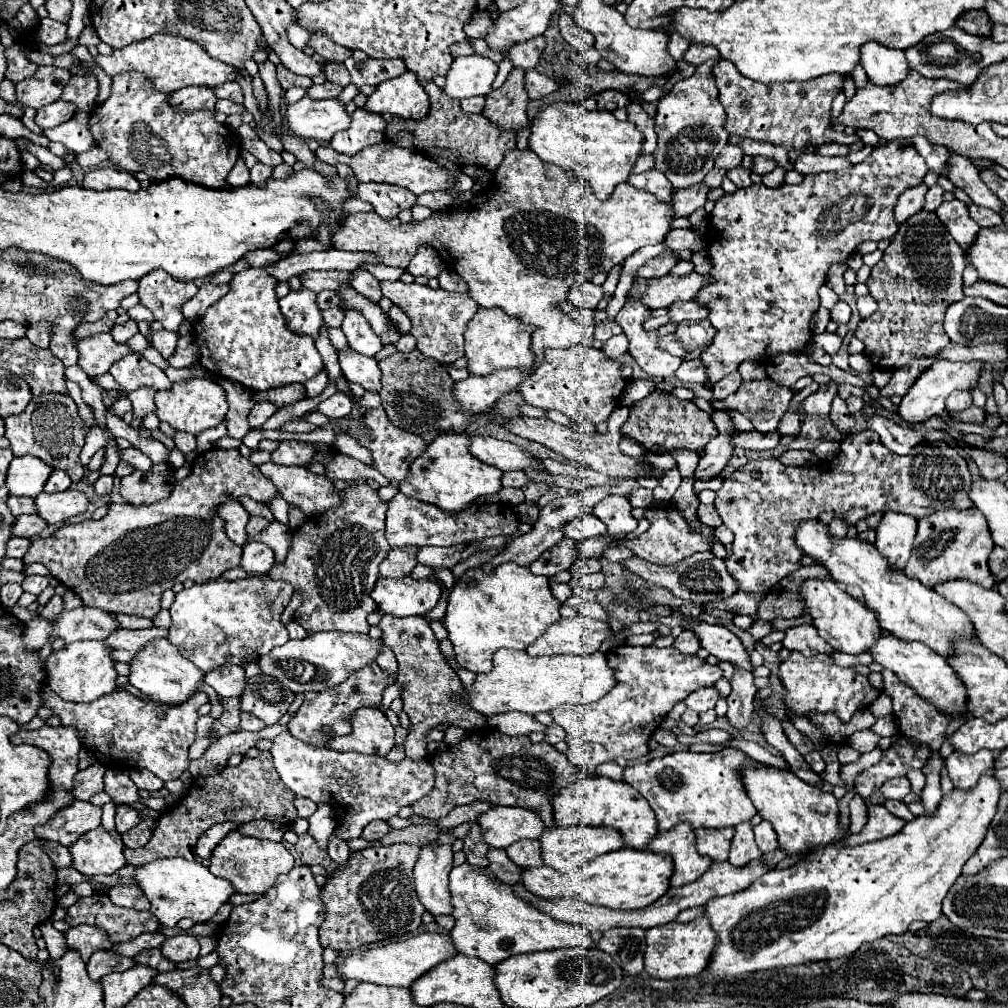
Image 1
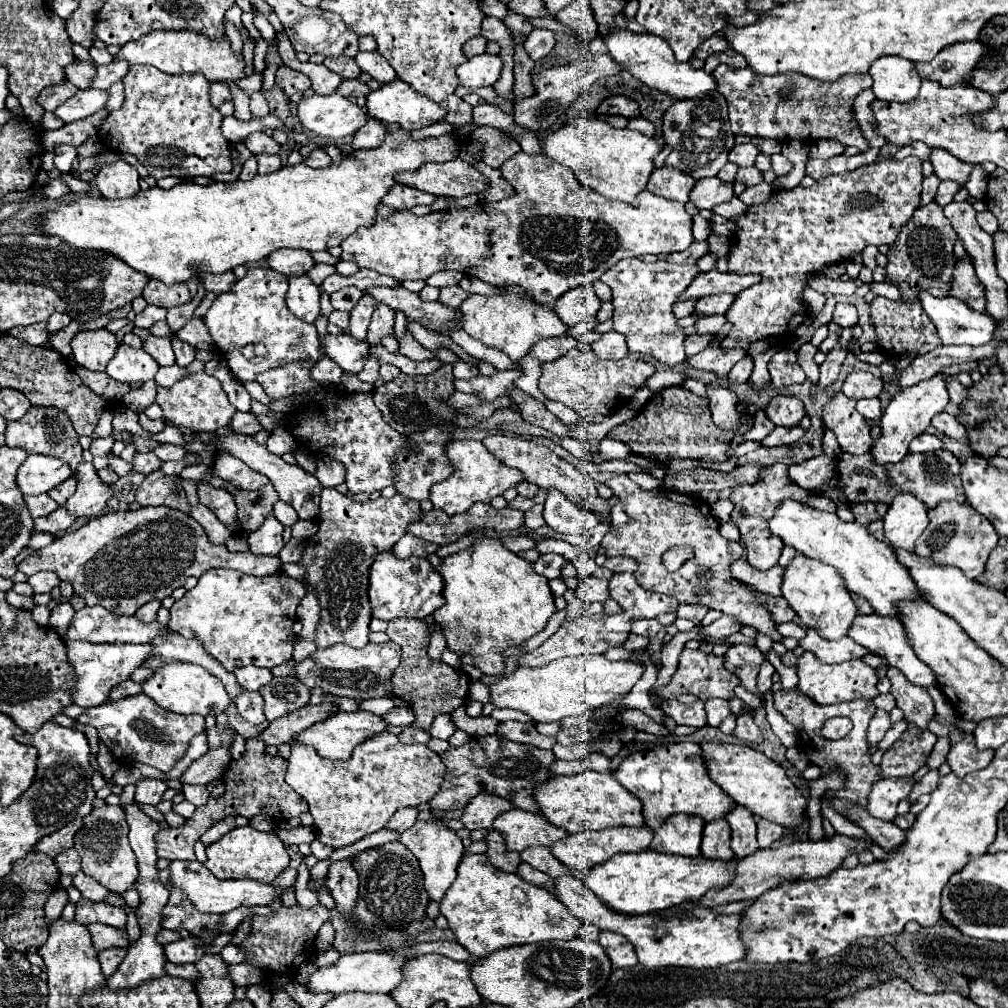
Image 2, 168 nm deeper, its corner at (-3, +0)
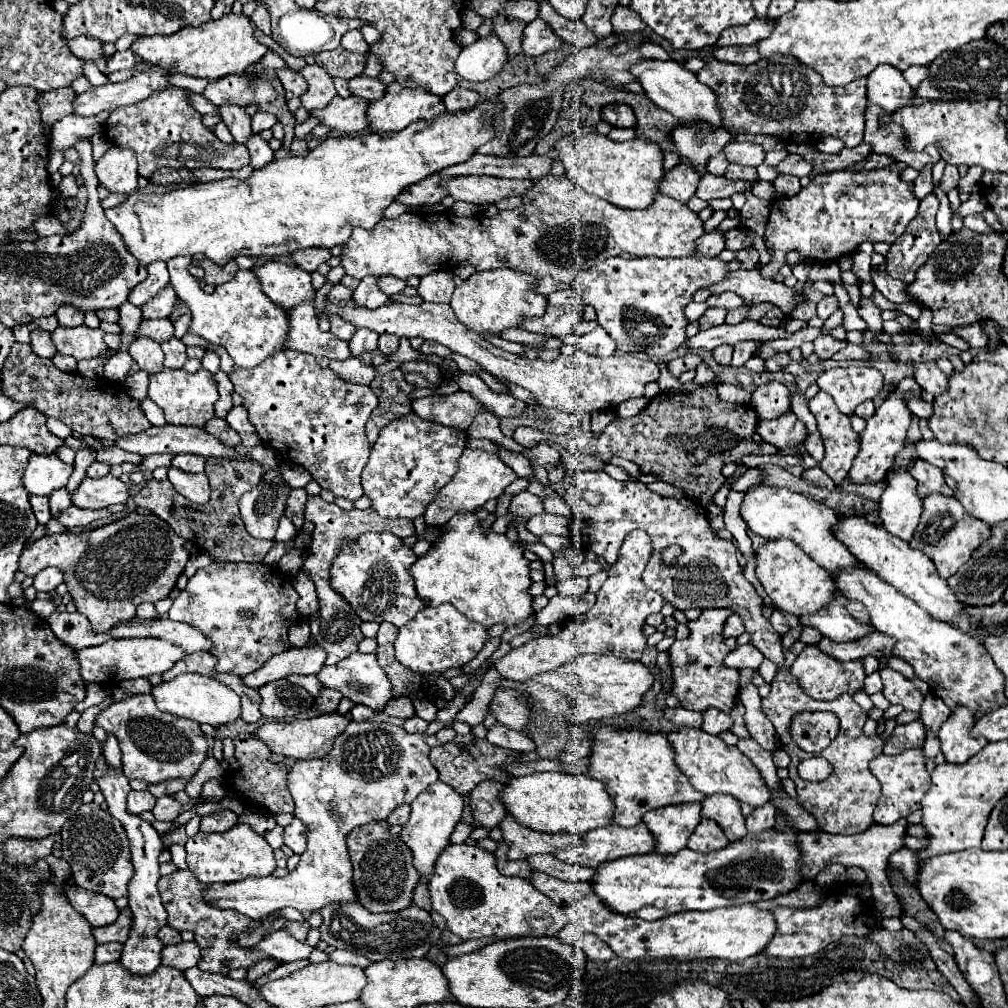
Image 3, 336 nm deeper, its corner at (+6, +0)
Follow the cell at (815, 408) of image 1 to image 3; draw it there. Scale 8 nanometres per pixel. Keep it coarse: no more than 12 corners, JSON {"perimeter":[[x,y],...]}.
{"perimeter":[[824,334],[814,340],[822,360],[832,358],[846,342]]}

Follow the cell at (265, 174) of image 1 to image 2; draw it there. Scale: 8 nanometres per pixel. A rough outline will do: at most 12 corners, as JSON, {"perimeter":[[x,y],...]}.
{"perimeter":[[257,156],[259,174],[273,174],[283,166],[279,156]]}

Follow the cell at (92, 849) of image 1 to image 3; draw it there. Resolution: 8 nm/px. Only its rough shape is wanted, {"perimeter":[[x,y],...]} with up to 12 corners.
{"perimeter":[[82,804],[62,826],[72,880],[112,900],[134,876],[120,820]]}

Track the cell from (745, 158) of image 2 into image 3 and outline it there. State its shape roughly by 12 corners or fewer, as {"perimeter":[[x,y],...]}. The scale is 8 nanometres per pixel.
{"perimeter":[[730,140],[728,162],[758,166],[766,152],[760,144]]}

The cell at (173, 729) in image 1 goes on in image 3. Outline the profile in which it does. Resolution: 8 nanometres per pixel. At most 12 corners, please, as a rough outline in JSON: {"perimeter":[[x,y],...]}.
{"perimeter":[[152,694],[110,704],[130,780],[192,778],[208,752],[200,724]]}

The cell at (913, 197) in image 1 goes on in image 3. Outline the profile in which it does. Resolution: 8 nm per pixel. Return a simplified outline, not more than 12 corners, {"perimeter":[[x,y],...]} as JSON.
{"perimeter":[[932,164],[914,180],[914,194],[922,200],[932,190]]}

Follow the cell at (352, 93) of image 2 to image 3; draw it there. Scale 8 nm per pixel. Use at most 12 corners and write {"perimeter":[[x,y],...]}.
{"perimeter":[[356,76],[350,80],[354,96],[378,100],[386,92],[380,78]]}

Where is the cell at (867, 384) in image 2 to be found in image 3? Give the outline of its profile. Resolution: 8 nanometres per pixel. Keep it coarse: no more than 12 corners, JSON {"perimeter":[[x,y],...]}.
{"perimeter":[[868,364],[826,370],[816,382],[852,416],[876,398],[882,372]]}

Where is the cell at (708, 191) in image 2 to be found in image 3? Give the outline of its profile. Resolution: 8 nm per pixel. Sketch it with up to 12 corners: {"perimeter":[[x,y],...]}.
{"perimeter":[[726,176],[700,178],[696,196],[702,200],[730,198],[746,192],[752,182]]}

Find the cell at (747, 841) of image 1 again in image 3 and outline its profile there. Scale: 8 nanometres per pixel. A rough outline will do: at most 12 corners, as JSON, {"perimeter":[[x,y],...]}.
{"perimeter":[[730,794],[702,800],[702,818],[718,822],[730,842],[744,838],[740,802]]}

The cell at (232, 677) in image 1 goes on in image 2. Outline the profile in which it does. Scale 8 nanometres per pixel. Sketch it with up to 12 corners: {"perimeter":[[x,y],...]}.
{"perimeter":[[241,666],[235,674],[245,690],[259,690],[273,678],[269,668]]}

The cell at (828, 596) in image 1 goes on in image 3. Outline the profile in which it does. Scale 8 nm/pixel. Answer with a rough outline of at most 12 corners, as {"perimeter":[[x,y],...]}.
{"perimeter":[[788,538],[756,550],[756,578],[774,606],[816,612],[834,582]]}

